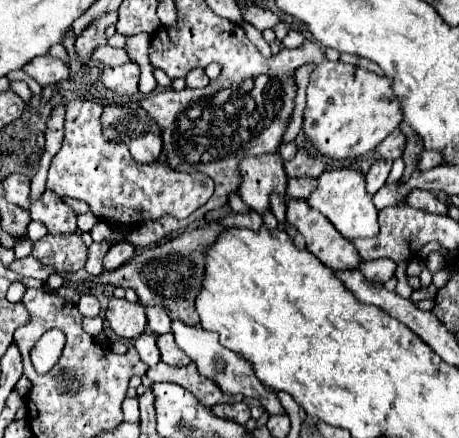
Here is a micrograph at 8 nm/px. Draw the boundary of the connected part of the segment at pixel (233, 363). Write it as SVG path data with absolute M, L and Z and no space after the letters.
M174 320L172 322L172 334L176 338L176 344L190 356L190 360L198 366L198 374L212 380L224 394L234 396L234 394L242 394L244 398L258 398L262 402L262 406L268 410L268 414L288 414L284 410L284 406L280 404L280 400L274 396L274 392L266 392L262 382L254 376L254 368L250 366L250 362L246 358L242 358L236 352L230 352L228 348L222 348L218 344L218 334L208 332L200 326L190 326L184 324L182 320Z

